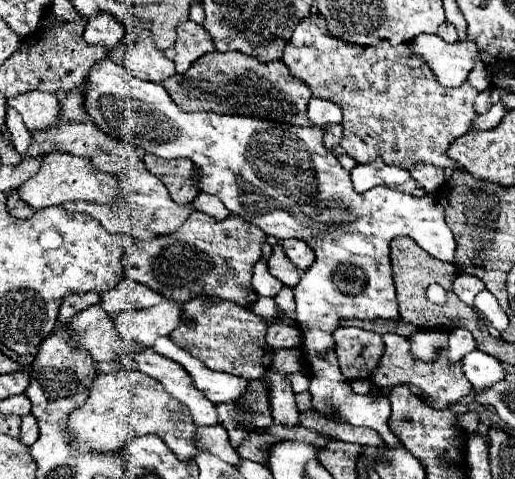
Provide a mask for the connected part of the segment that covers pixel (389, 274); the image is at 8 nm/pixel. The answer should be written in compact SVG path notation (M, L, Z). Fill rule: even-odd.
M111 57L97 61L83 85L83 105L89 119L105 131L113 139L129 141L135 147L141 147L147 153L165 159L189 157L201 167L199 189L205 193L217 195L225 207L261 227L267 235L273 237L299 237L315 251L317 259L301 275L301 281L295 285L295 321L303 333L303 357L309 365L311 387L309 393L313 401L337 401L337 409L343 409L345 423L357 425L373 425L390 448L403 447L397 437L388 428L387 419L391 415L391 403L383 393L367 393L359 395L353 391L351 381L345 379L341 369L337 367L335 345L333 345L333 329L341 325L341 319L359 317L359 319L397 319L399 309L395 301L395 285L393 271L389 265L389 243L399 235L409 235L417 244L433 257L441 261L453 263L455 239L445 223L445 209L433 195L415 197L409 193L401 193L389 187L373 187L367 193L357 193L351 183L349 171L341 167L337 157L323 145L323 127L327 123L341 121L341 109L325 99L311 97L307 105L307 115L313 127L293 127L279 125L257 117L241 117L241 115L217 115L217 113L185 113L181 111L163 89L161 83L143 81L133 77L123 65L115 63Z

